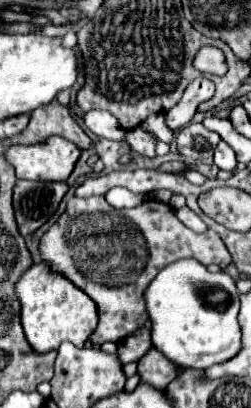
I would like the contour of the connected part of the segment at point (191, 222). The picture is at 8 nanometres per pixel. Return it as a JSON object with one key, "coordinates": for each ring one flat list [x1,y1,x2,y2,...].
{"coordinates":[[187,206,181,208,181,210,177,210,177,216,179,216,179,220,181,220,187,228,191,228,193,232,205,232,205,230,207,230,207,224,205,224,195,212,191,212]]}

